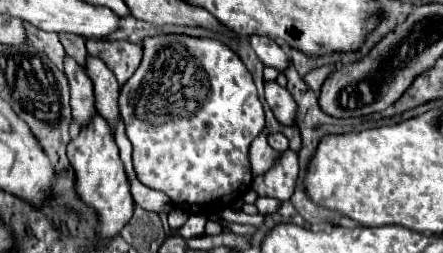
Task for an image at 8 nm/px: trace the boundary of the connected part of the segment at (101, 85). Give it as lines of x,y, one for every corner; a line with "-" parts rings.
87,57
87,75
93,81
95,87
95,107
97,113
109,123
111,131
115,133
115,127
121,119
119,115
119,83
113,75
113,71
109,71
105,67
105,63
101,63
101,59
97,57

